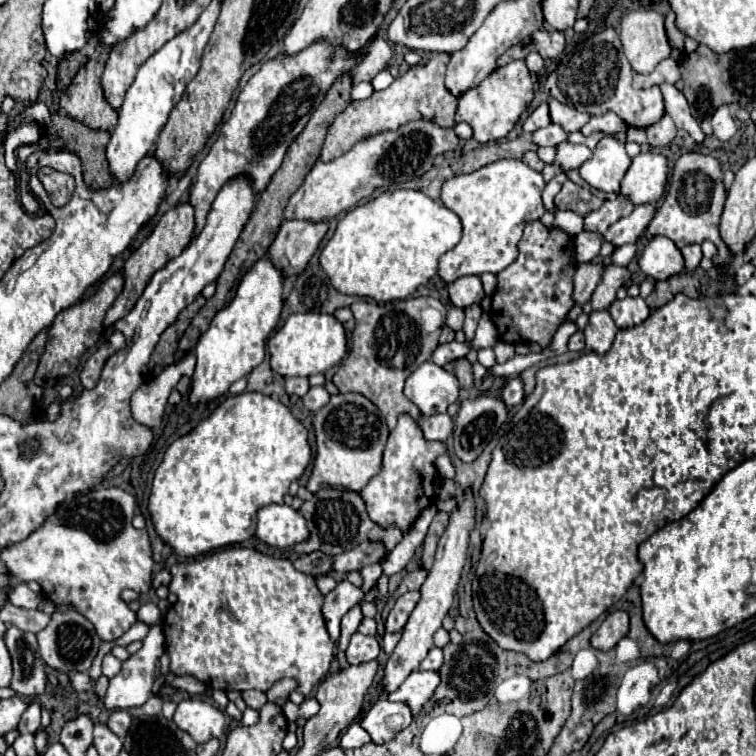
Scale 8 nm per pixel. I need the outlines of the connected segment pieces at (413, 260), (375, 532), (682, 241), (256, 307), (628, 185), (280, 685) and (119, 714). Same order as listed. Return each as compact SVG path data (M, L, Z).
M387 190L355 206L339 220L333 238L321 250L321 268L341 294L373 298L375 302L403 300L437 274L437 260L461 240L455 212L419 190Z
M329 486L321 488L319 492L311 496L311 500L303 502L303 506L299 508L299 514L307 520L307 528L309 528L309 538L293 546L293 550L299 554L311 554L315 550L321 550L329 556L335 556L335 554L343 554L345 550L355 548L363 540L379 540L391 552L403 538L401 528L377 526L369 518L363 498L353 490L341 490L341 488L329 488Z
M685 152L677 158L673 172L671 172L671 188L667 186L665 198L661 206L657 208L649 232L653 236L667 236L675 242L677 248L683 248L687 244L703 244L705 240L711 240L717 246L717 262L719 264L731 264L735 254L729 250L729 246L723 242L719 232L719 220L723 214L723 206L727 200L727 188L723 184L723 170L717 158L711 154L701 152Z
M267 256L261 258L241 278L235 298L215 314L209 330L201 334L195 346L197 366L193 374L191 394L189 394L189 400L193 404L215 400L217 396L225 394L235 380L247 376L255 366L263 362L265 340L281 318L283 282L285 282L283 270L273 266L273 262L269 262Z
M639 154L633 158L621 182L621 196L629 198L635 206L657 204L667 184L667 158L661 154Z
M283 678L279 682L275 682L269 690L267 690L267 698L277 704L277 706L283 706L287 702L287 696L291 690L295 690L297 682L295 680L289 680L289 678Z
M115 710L115 712L111 712L111 716L107 720L107 726L119 738L125 738L125 734L127 734L127 730L131 726L131 714L127 710Z

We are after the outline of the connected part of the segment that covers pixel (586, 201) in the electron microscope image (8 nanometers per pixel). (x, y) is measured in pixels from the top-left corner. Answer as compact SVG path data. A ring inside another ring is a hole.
M567 180L563 184L563 188L559 190L559 194L555 196L557 210L571 210L579 216L585 216L585 214L601 208L601 204L603 204L603 198L599 198L593 192L573 184L571 180Z

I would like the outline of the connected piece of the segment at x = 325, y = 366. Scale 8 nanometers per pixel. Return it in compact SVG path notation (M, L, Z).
M305 312L291 314L285 324L269 338L267 350L271 356L271 368L281 376L311 376L321 374L343 360L347 354L347 338L341 322L335 316Z

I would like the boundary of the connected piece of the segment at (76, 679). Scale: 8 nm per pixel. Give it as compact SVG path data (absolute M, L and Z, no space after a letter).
M87 672L73 674L71 676L71 682L73 682L73 688L79 690L79 692L87 692L87 690L93 690L95 688L95 680L91 680Z

